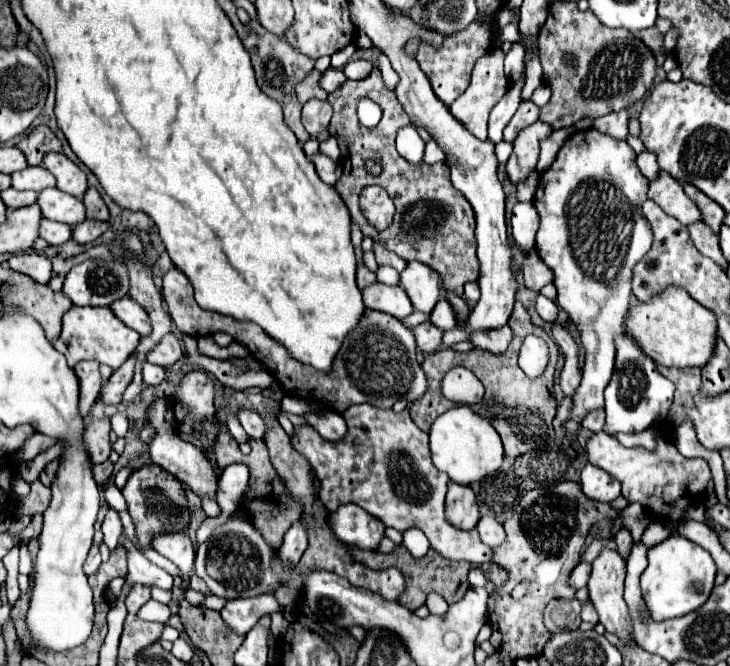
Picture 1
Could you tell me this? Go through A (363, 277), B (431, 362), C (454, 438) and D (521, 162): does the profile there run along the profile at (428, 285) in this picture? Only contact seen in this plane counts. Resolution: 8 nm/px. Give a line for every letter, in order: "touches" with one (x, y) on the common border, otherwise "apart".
A: apart
B: apart
C: apart
D: apart

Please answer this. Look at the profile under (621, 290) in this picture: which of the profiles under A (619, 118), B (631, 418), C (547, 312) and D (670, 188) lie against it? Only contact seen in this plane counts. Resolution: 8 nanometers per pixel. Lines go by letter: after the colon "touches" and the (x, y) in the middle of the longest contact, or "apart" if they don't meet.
A: touches (608, 134)
B: touches (613, 366)
C: touches (558, 306)
D: touches (647, 190)

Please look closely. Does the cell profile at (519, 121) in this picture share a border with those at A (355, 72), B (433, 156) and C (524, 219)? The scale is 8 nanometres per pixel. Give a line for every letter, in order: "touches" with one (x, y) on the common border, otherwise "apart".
A: apart
B: apart
C: apart

